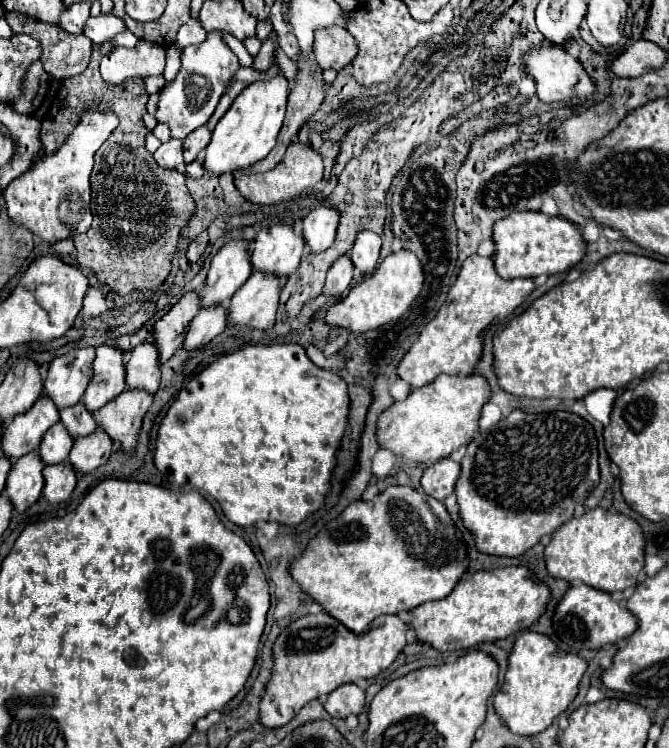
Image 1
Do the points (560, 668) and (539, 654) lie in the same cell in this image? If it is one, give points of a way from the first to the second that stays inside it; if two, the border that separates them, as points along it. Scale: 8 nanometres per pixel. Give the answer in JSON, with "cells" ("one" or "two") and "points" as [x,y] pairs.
{"cells":"one","points":[[554,674],[537,667]]}

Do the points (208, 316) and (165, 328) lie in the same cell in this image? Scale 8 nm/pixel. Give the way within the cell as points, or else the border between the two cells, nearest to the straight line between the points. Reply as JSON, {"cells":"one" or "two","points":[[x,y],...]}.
{"cells":"two","points":[[181,348],[187,330],[189,329],[190,323],[198,314],[198,311],[200,311],[201,306]]}

